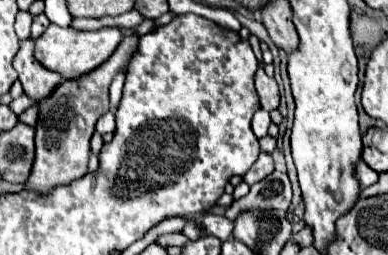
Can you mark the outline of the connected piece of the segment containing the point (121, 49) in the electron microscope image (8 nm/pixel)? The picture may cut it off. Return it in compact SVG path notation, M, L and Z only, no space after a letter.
M131 35L121 41L117 51L95 71L77 79L77 81L63 81L45 101L39 103L39 123L35 135L35 163L33 171L25 183L27 189L35 191L49 191L57 185L67 185L87 173L89 161L89 139L95 133L95 123L101 115L109 111L109 85L117 71L125 69L129 59L137 49L139 37Z

